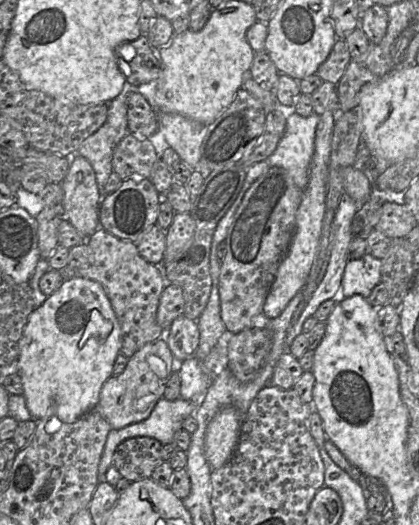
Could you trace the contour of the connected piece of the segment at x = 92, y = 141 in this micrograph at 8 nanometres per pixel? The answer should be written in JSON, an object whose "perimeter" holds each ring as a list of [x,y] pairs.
{"perimeter":[[[126,80],[121,93],[109,103],[108,115],[105,123],[95,133],[85,139],[76,152],[76,154],[86,158],[95,171],[96,181],[100,194],[100,205],[102,204],[107,195],[105,192],[105,185],[111,173],[113,173],[112,159],[115,147],[129,133],[126,107],[127,95],[132,92],[140,93],[148,100],[149,104],[155,109],[156,85],[157,80],[139,86],[135,86]]]}

